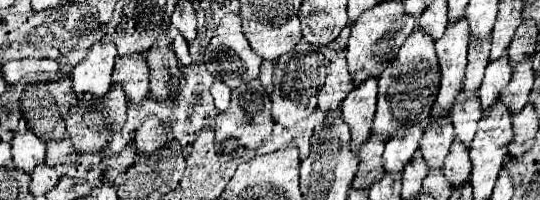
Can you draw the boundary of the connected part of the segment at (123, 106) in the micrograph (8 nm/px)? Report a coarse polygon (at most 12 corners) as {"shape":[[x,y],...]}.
{"shape":[[113,85],[103,97],[79,97],[67,135],[77,153],[103,153],[125,125],[127,101]]}

